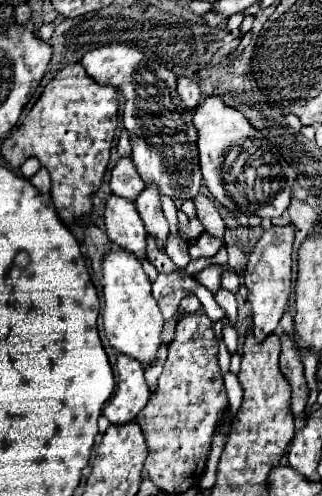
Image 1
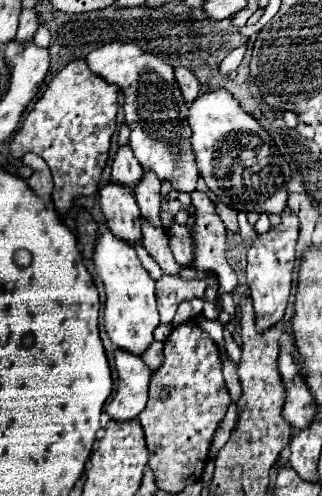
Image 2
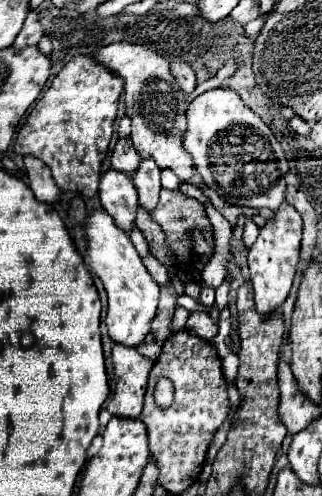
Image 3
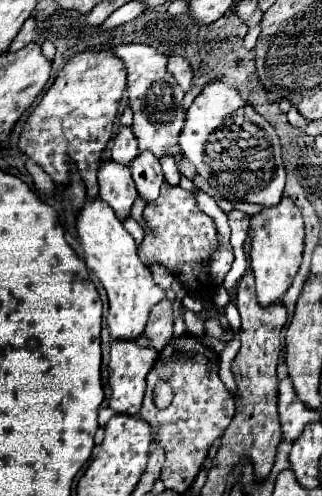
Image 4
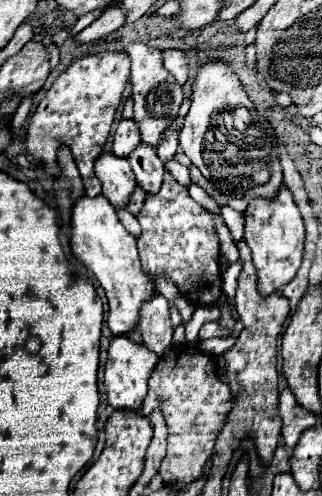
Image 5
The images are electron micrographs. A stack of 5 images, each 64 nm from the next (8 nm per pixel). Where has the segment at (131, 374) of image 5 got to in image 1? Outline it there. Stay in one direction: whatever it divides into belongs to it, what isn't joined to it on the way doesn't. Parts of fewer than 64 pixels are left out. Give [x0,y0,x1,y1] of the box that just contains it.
[104,354,150,424]

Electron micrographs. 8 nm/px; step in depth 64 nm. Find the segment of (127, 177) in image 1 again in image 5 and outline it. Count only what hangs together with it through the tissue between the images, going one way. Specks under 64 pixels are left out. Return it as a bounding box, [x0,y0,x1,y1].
[112,120,140,158]

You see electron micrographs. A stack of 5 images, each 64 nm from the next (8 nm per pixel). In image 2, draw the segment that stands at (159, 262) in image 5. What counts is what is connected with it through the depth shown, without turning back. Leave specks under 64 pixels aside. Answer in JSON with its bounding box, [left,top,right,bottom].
[162,200,194,228]

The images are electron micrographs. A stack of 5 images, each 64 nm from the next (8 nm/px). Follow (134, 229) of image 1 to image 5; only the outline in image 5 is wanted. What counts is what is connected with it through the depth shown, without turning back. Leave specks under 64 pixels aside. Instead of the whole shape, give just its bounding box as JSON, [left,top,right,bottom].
[96,152,136,208]

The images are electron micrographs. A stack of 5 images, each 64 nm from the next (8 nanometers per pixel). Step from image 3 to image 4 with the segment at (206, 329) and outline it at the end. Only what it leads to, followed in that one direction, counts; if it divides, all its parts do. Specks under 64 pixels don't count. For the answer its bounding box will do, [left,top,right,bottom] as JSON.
[184,310,206,336]

